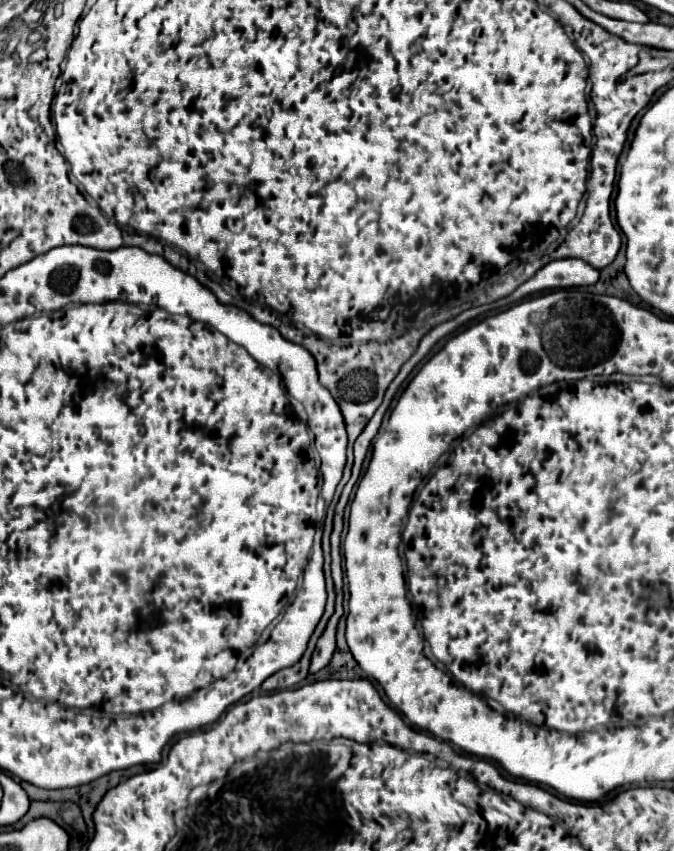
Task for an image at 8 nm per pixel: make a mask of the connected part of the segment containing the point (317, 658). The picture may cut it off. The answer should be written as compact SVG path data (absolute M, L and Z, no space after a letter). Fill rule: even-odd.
M336 587L335 599L335 611L328 621L328 627L326 631L322 633L322 637L318 639L318 645L316 645L316 651L312 655L312 665L310 665L310 673L316 673L320 671L322 667L326 667L336 651L336 627L338 627L338 621L342 617L342 587Z

